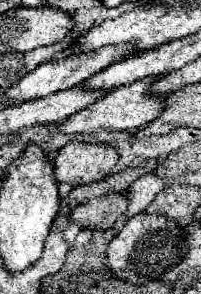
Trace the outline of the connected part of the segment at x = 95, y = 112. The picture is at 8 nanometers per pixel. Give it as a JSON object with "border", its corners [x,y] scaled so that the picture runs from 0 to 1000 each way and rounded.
{"border":[[[776,262],[726,269],[726,276],[677,276],[667,289],[617,289],[587,303],[557,303],[547,316],[527,316],[517,330],[498,330],[478,350],[438,357],[428,371],[398,371],[388,384],[348,391],[328,412],[308,412],[308,425],[289,425],[289,439],[308,452],[348,452],[348,459],[388,459],[388,452],[468,452],[498,439],[527,446],[667,446],[706,425],[726,425],[746,405],[766,412],[766,398],[786,398],[786,357],[806,357],[806,330],[746,330],[736,303],[746,289],[776,276]]]}

